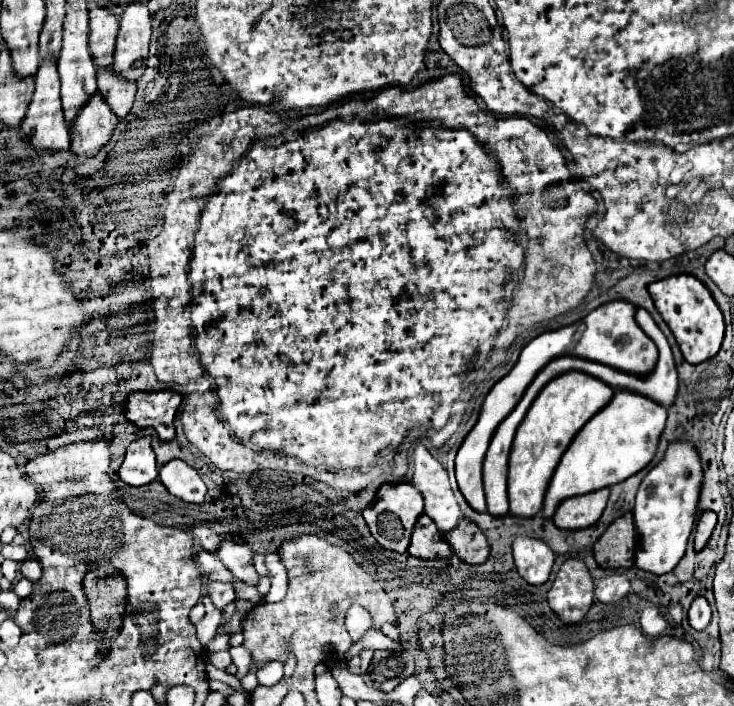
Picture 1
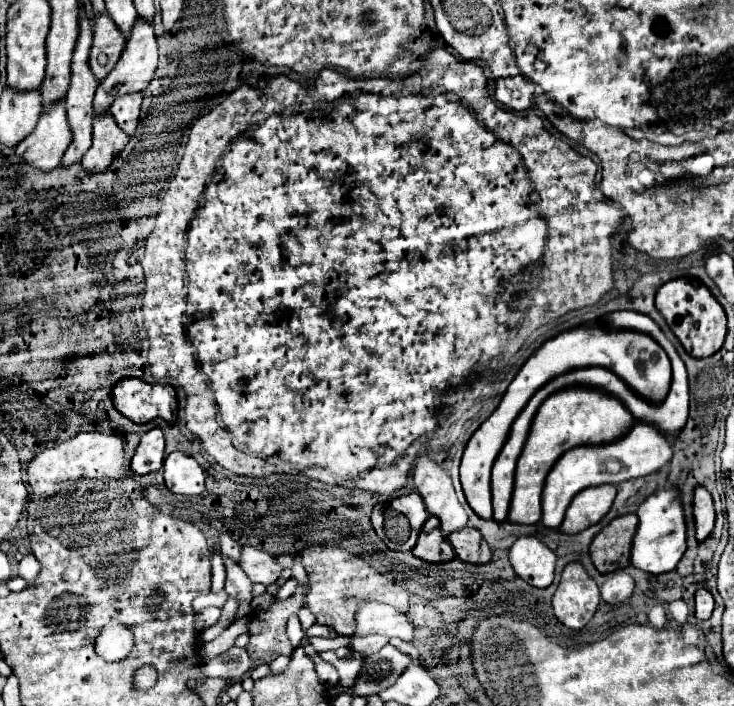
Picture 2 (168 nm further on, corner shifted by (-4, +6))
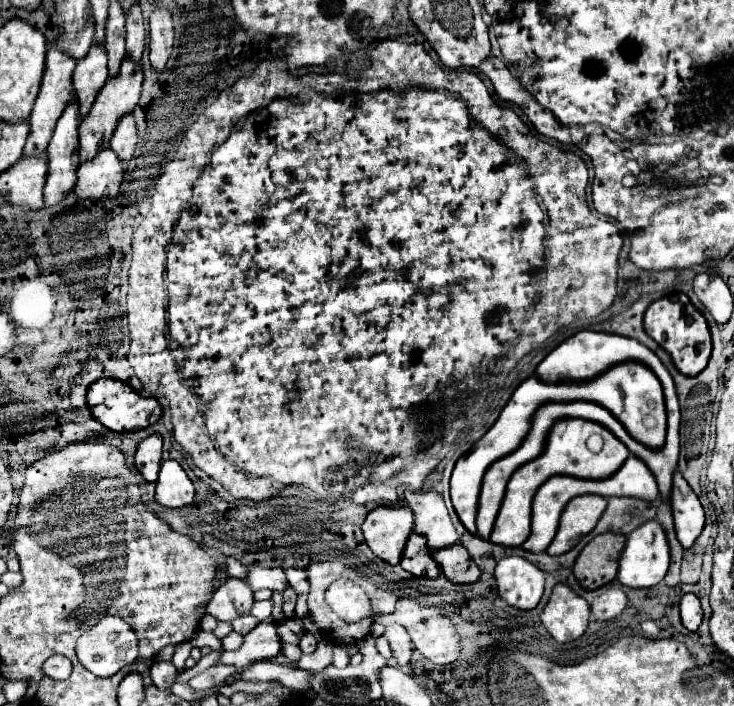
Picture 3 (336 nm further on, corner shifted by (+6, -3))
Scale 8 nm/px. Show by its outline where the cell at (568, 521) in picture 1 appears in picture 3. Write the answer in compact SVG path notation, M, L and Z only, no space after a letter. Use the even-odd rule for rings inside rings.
M582 495L582 497L570 499L566 509L562 511L558 533L546 553L562 555L564 551L570 551L580 541L580 537L588 535L596 527L604 509L606 509L606 499L600 495L598 497Z

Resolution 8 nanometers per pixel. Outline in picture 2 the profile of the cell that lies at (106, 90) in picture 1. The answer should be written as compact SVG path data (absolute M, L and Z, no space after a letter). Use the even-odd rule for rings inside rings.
M134 92L134 94L124 94L124 96L118 96L112 106L110 106L110 112L114 116L114 120L118 122L118 126L128 134L132 136L136 126L138 126L138 116L140 116L140 104L142 104L142 94L140 92Z

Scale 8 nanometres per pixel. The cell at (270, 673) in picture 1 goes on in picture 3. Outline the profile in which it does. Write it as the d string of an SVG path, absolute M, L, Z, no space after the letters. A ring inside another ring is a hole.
M320 641L314 653L302 655L300 661L296 661L294 665L300 667L300 669L316 673L316 671L326 669L330 663L332 663L332 643L330 641Z

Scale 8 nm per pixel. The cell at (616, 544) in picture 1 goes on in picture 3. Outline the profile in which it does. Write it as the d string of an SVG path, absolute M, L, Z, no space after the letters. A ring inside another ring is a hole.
M604 533L592 539L578 555L572 571L586 591L600 589L616 579L618 559L626 537L620 533Z

